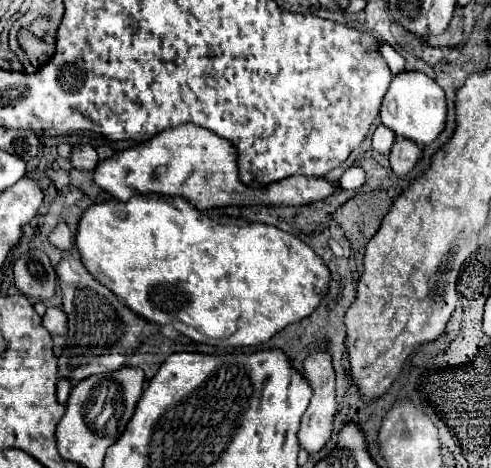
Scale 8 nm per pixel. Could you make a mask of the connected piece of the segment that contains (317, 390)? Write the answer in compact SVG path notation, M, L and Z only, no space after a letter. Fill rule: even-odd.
M317 350L315 354L309 354L303 362L303 368L305 368L303 370L305 378L309 380L309 384L313 388L313 398L309 402L307 412L301 418L301 430L299 430L297 438L299 438L301 448L305 448L309 452L317 452L325 446L325 442L331 436L331 422L333 422L333 416L337 410L337 404L335 404L335 370L331 364L331 352L329 350Z

